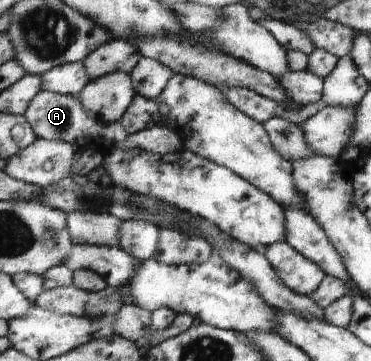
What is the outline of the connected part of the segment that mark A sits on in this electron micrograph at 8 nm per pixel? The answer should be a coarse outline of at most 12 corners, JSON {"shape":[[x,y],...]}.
{"shape":[[48,90],[24,117],[34,135],[78,152],[111,153],[127,130],[83,109],[79,98]]}

